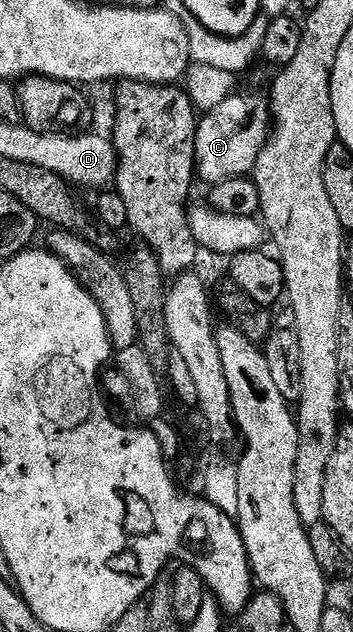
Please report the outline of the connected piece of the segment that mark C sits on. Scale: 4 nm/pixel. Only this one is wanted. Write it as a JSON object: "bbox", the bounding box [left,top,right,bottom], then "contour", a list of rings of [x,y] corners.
{"bbox":[194,93,272,185],"contour":[[[231,93],[226,100],[221,101],[220,105],[211,111],[205,112],[197,120],[194,129],[194,165],[196,175],[199,180],[203,179],[206,185],[223,183],[229,179],[241,179],[249,176],[253,172],[256,157],[264,149],[266,140],[270,137],[272,130],[272,116],[270,113],[269,102],[258,95],[237,95]]]}

